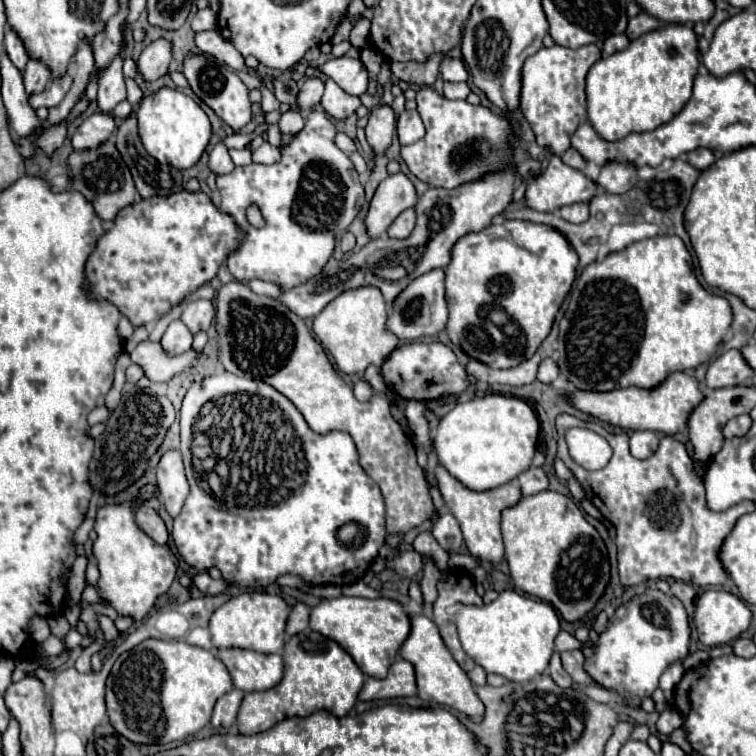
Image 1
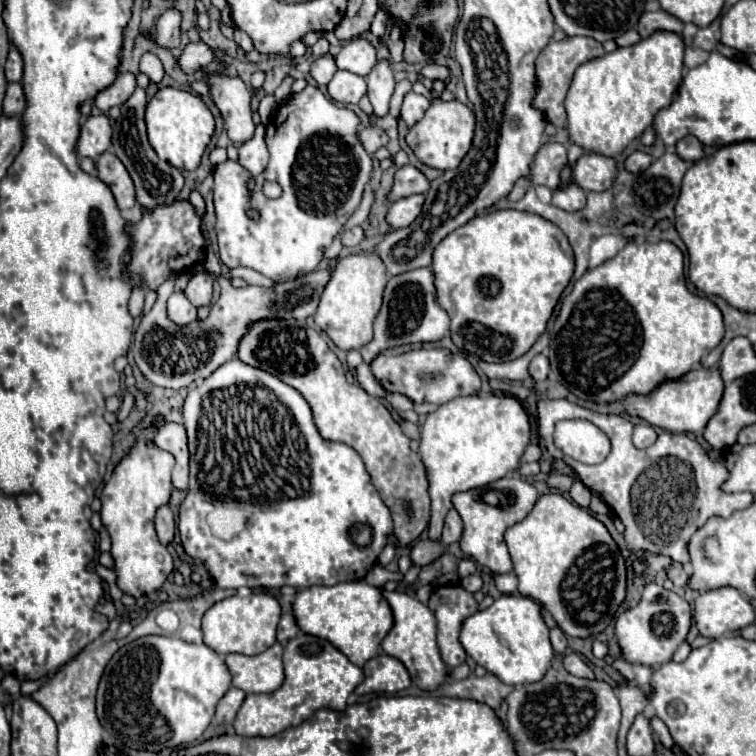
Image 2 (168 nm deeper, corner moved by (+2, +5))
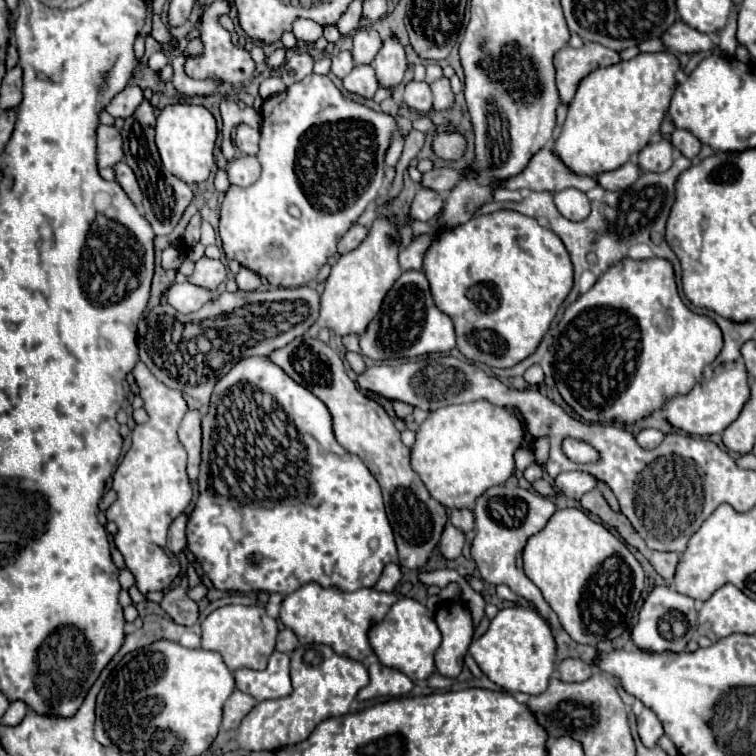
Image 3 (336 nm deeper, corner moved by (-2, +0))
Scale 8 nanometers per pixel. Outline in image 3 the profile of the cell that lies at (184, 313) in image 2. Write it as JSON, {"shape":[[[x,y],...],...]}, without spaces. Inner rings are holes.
{"shape":[[[190,282],[174,284],[168,290],[168,304],[174,306],[182,314],[190,314],[194,310],[200,310],[210,298],[212,298],[212,292],[208,288],[202,288],[202,286],[190,284]]]}

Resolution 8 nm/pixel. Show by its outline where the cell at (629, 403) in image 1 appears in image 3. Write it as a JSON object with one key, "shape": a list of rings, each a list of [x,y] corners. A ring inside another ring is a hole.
{"shape":[[[742,360],[722,362],[714,368],[714,378],[710,382],[694,386],[684,396],[670,398],[670,402],[666,402],[666,406],[662,408],[662,414],[672,426],[688,434],[710,436],[710,434],[722,434],[740,416],[748,400],[750,400],[750,380],[744,362]]]}

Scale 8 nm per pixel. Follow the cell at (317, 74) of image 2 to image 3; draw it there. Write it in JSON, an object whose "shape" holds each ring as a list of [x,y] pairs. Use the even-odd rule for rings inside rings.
{"shape":[[[344,50],[344,52],[340,52],[340,54],[336,54],[332,58],[332,72],[338,78],[344,78],[352,68],[354,68],[354,60],[352,60],[352,52],[350,50]]]}

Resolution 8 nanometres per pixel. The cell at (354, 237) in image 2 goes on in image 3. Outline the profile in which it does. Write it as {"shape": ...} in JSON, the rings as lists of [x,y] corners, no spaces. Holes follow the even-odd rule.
{"shape":[[[354,224],[354,226],[340,238],[340,242],[338,242],[338,254],[346,254],[346,252],[354,250],[354,248],[366,238],[366,234],[368,234],[368,228],[364,228],[364,226],[360,226],[360,224]]]}

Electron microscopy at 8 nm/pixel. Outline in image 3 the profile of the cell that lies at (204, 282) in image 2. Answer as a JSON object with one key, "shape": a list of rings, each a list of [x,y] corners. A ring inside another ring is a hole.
{"shape":[[[202,256],[198,262],[194,262],[194,272],[188,278],[196,286],[206,286],[208,290],[218,290],[220,282],[226,280],[226,266],[220,260]]]}

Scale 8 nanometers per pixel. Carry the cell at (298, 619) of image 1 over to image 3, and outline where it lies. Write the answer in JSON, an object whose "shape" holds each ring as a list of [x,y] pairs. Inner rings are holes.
{"shape":[[[284,628],[280,634],[278,634],[278,642],[276,642],[276,650],[278,652],[286,652],[286,654],[292,654],[296,648],[298,648],[298,638],[296,634],[290,630],[290,628]]]}

